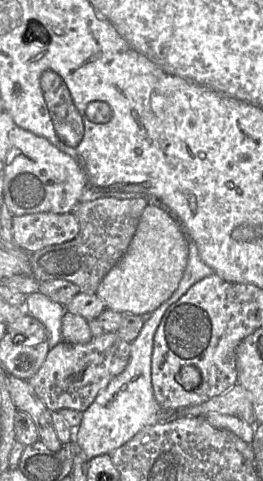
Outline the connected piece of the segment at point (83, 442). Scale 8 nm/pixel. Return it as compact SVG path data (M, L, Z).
M189 241L188 261L179 286L161 306L151 313L138 337L130 343L130 359L123 372L112 378L82 413L82 422L75 430L74 440L78 445L78 451L84 453L89 460L100 455L111 455L143 428L167 422L177 416L177 412L163 410L154 397L151 382L154 336L167 309L176 303L192 285L213 273L213 269L201 260L195 243Z

